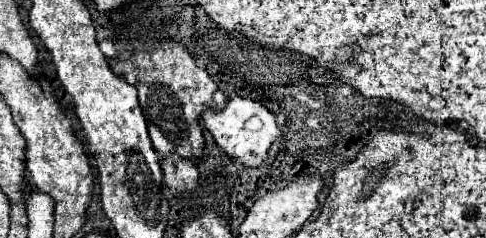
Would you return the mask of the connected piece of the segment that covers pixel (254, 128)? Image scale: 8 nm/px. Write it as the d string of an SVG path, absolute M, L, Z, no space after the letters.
M229 96L221 110L207 110L203 114L205 128L213 134L217 146L231 158L239 158L245 166L259 166L273 140L279 136L275 116L259 102L241 96Z

